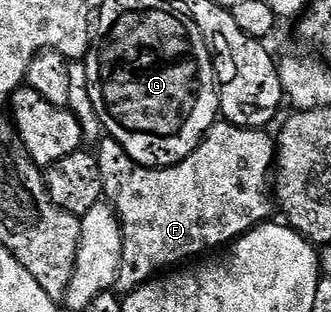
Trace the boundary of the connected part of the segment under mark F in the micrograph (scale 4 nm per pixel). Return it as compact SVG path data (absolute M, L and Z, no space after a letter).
M216 122L207 131L202 142L195 147L193 154L189 154L180 164L174 164L172 168L147 168L143 164L138 164L133 158L129 158L125 146L121 146L121 142L117 142L112 136L103 136L102 140L97 144L97 155L99 157L99 165L101 166L101 178L103 179L103 191L111 207L115 209L120 221L122 221L123 226L123 265L119 268L119 278L117 281L117 288L120 293L134 292L142 284L146 284L148 280L182 265L179 264L182 260L191 260L194 256L199 256L202 252L209 251L210 248L220 247L219 249L222 249L224 246L238 240L239 237L244 236L246 232L250 232L252 228L257 228L260 224L272 219L273 196L269 191L269 181L272 179L273 165L277 160L277 144L272 137L270 140L266 136L267 134L266 131L257 128L239 128L235 124Z

